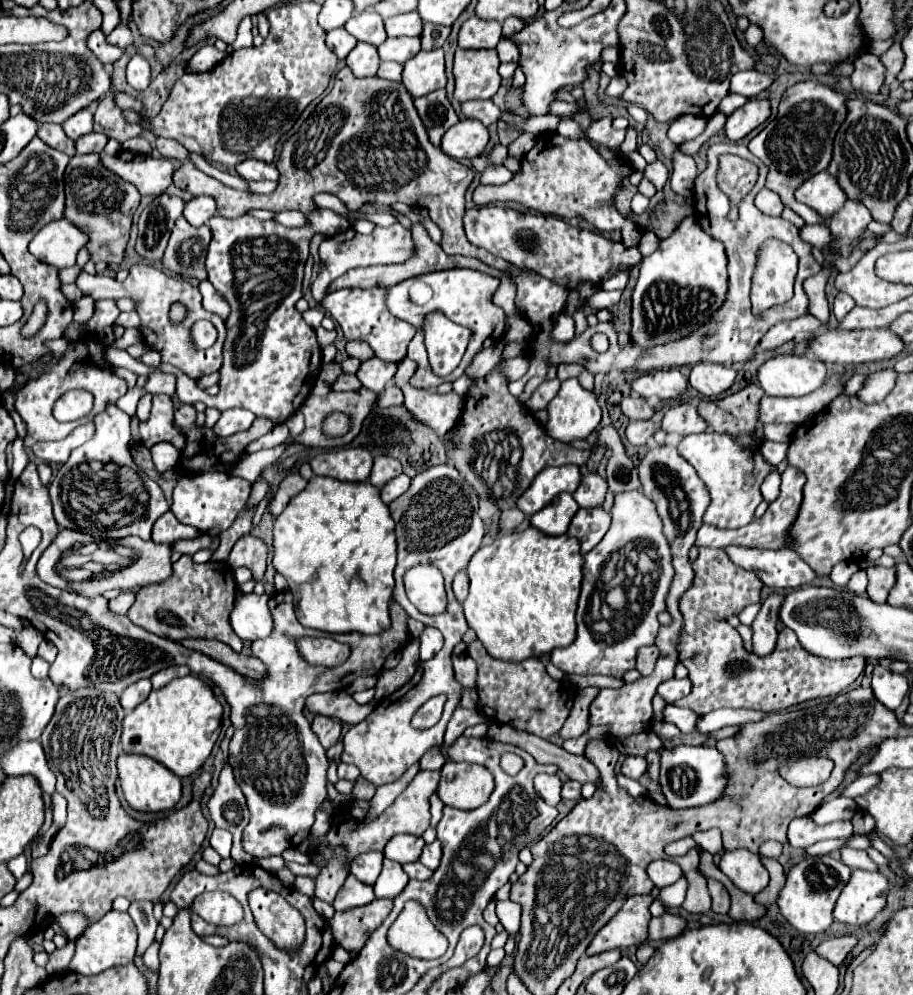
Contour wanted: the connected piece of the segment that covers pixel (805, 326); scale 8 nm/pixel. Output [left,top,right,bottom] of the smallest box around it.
[760,315,820,351]

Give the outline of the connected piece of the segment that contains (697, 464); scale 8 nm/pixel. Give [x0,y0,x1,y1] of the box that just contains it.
[678,429,774,529]

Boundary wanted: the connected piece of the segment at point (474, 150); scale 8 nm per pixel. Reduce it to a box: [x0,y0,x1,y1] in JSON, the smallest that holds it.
[442,119,488,159]

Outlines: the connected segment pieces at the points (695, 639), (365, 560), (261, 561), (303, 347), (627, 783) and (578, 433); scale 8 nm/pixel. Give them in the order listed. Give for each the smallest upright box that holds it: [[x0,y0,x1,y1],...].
[[676,547,864,717],[274,475,396,635],[228,535,268,581],[170,209,350,423],[618,773,646,797],[546,379,600,443]]

